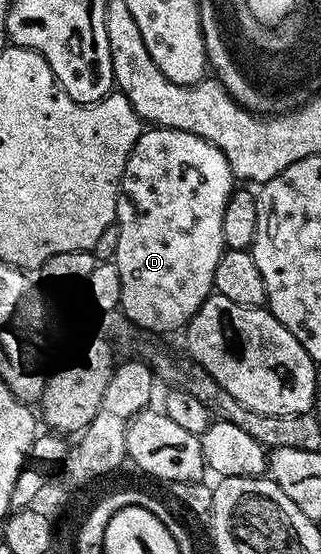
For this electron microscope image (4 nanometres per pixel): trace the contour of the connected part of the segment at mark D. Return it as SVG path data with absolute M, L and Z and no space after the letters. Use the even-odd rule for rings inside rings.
M153 126L151 129L141 130L134 149L130 149L130 157L126 157L126 169L120 178L120 192L116 198L116 221L114 226L118 229L118 249L114 262L118 269L118 277L122 277L122 297L119 310L126 318L144 331L165 333L187 328L188 322L198 313L198 309L208 300L214 291L214 269L218 269L218 261L224 256L225 245L222 237L222 213L226 211L226 201L234 190L234 176L226 157L210 141L198 137L194 133L174 131L170 127Z

